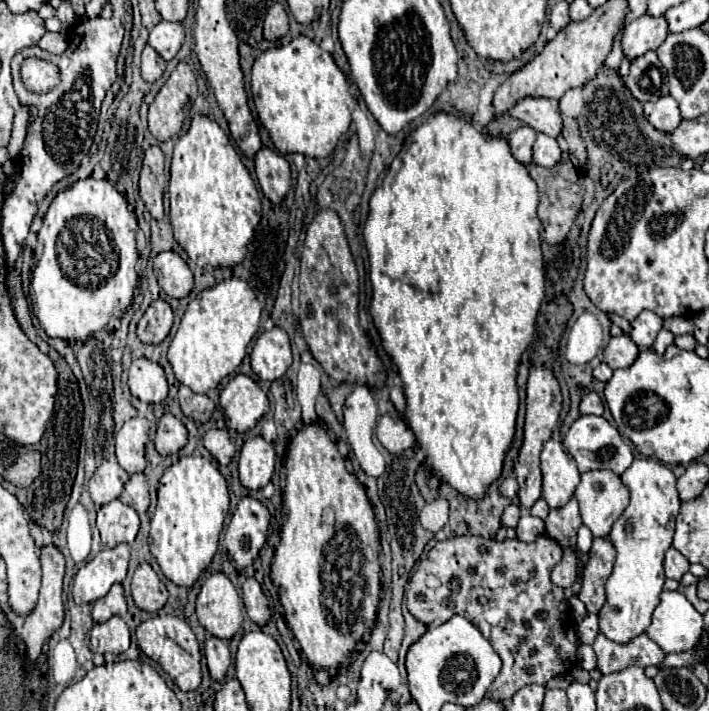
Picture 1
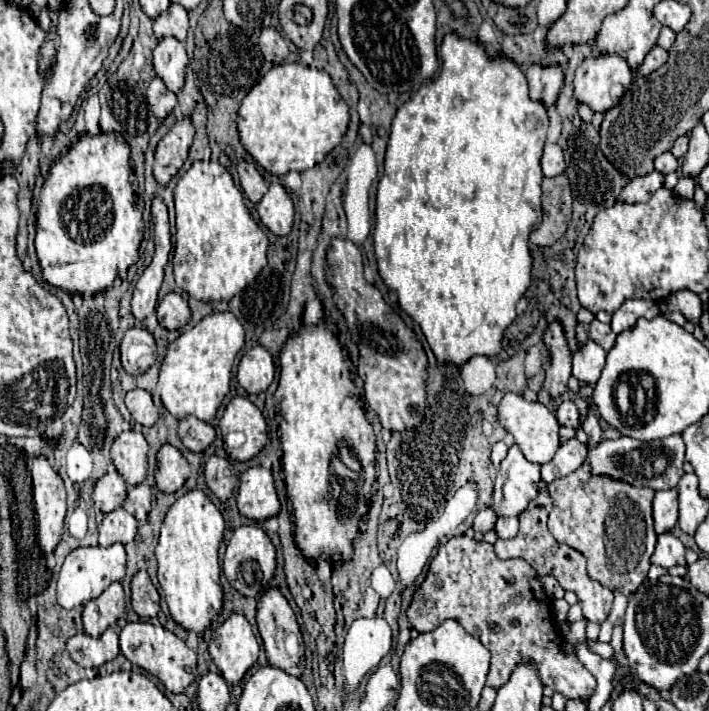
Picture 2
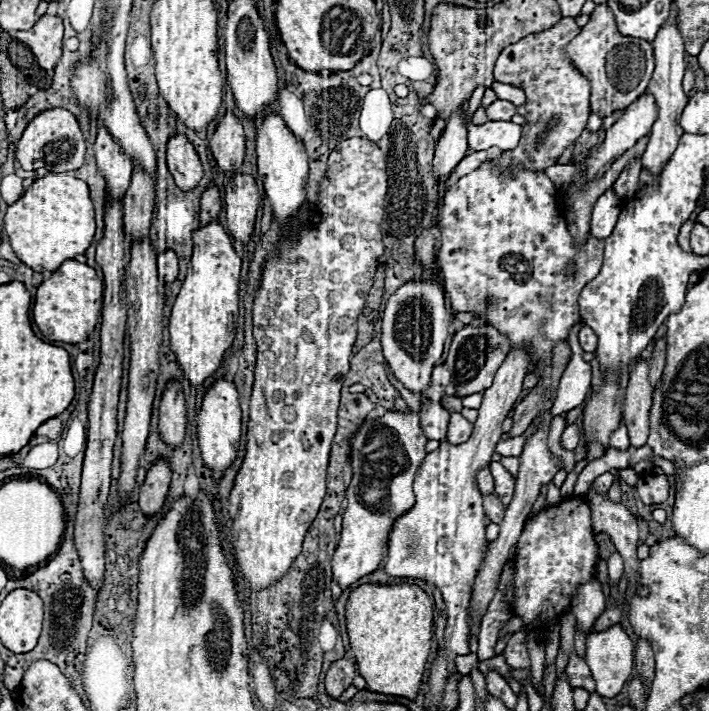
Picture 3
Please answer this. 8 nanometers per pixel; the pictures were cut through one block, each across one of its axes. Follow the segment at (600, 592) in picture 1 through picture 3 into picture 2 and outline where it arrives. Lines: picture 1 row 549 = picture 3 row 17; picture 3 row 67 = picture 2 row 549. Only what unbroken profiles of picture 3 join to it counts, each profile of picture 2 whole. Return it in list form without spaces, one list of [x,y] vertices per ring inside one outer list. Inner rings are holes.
[[[582,464],[576,472],[554,480],[548,484],[548,492],[554,500],[554,510],[548,518],[548,528],[552,536],[578,550],[588,560],[588,574],[608,590],[618,590],[624,596],[630,596],[648,576],[650,570],[650,556],[656,546],[656,532],[654,532],[654,520],[652,520],[652,500],[654,490],[650,488],[634,488],[630,484],[610,480],[610,478],[594,478],[590,474],[590,466]]]

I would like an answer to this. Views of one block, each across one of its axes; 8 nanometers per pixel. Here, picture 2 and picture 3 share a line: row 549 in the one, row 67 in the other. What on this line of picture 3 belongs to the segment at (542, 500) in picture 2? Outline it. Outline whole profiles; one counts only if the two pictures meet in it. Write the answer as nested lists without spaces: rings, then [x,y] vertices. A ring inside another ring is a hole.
[[[562,18],[552,28],[528,34],[520,42],[506,46],[494,66],[494,80],[510,86],[518,86],[526,92],[526,102],[516,108],[518,114],[526,118],[522,126],[520,144],[514,150],[502,152],[498,166],[508,170],[512,166],[522,166],[530,172],[544,172],[554,166],[562,152],[578,140],[586,128],[590,116],[590,82],[578,74],[570,60],[564,58],[564,46],[576,38],[580,26],[574,18]]]

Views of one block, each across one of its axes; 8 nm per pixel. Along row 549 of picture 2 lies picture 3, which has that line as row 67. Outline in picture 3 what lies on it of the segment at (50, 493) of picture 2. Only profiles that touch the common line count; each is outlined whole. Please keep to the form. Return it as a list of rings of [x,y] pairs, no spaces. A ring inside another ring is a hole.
[[[42,16],[28,32],[14,32],[18,42],[24,42],[42,70],[54,70],[62,56],[62,20],[58,16]]]

